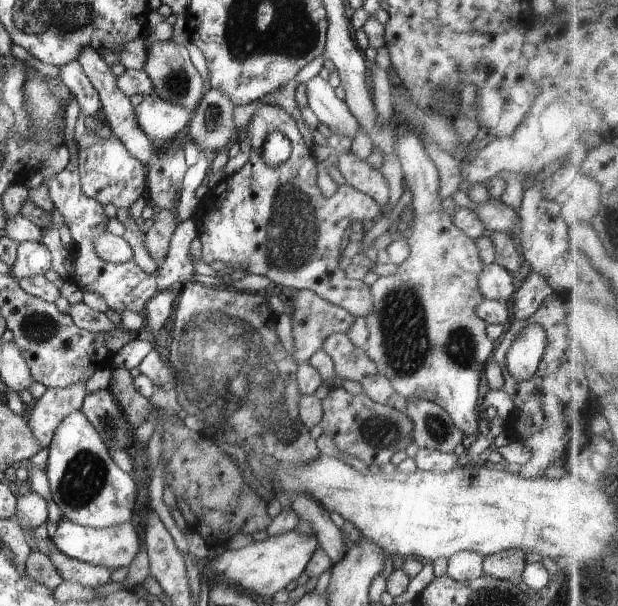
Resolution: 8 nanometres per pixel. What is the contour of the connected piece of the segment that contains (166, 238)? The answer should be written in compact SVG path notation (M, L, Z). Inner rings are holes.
M162 209L154 218L152 228L145 232L143 240L150 257L160 264L168 255L171 239L179 226L176 210Z

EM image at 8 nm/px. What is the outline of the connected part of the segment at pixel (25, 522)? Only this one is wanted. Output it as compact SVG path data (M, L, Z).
M23 492L17 500L15 518L26 533L48 521L48 502L40 494Z

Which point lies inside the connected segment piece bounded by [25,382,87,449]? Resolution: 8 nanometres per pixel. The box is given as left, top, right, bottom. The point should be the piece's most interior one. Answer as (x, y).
(45, 415)

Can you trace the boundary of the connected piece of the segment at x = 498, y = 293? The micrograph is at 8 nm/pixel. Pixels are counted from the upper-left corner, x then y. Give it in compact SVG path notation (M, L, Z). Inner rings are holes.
M497 263L486 265L479 274L479 290L483 298L509 304L517 290L516 278Z

